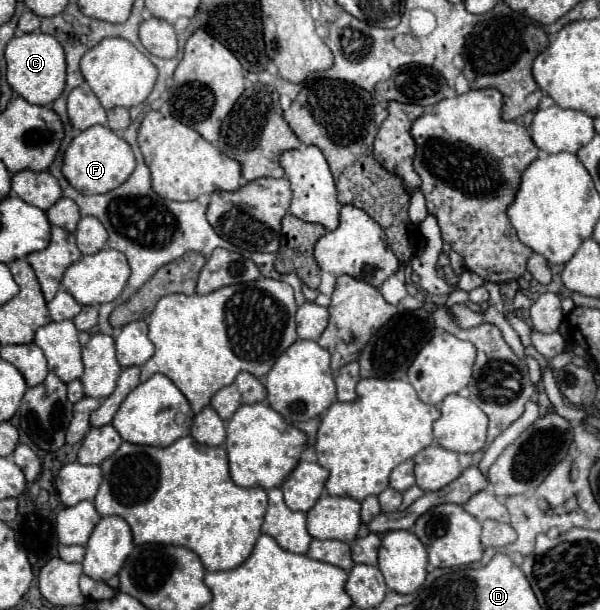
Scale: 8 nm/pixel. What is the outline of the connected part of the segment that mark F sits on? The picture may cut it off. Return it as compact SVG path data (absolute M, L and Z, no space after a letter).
M94 125L78 133L66 149L62 173L68 183L84 195L100 195L122 185L134 171L136 159L130 145L106 125Z

